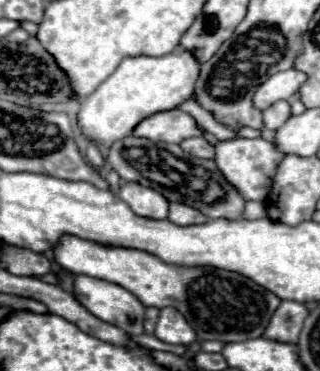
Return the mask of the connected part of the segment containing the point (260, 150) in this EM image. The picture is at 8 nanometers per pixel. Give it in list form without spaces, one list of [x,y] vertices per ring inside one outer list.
[[[235,138],[235,140],[225,140],[215,146],[215,164],[217,168],[225,174],[225,178],[243,194],[245,200],[265,200],[271,186],[273,186],[273,176],[283,160],[283,152],[277,150],[273,142],[267,142],[263,138]]]

